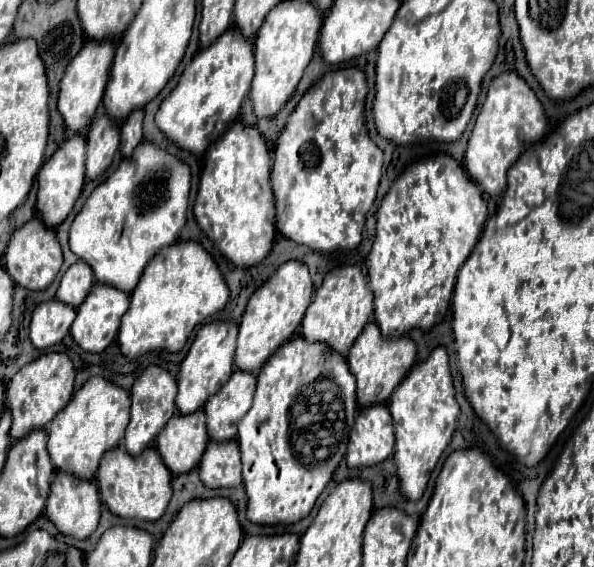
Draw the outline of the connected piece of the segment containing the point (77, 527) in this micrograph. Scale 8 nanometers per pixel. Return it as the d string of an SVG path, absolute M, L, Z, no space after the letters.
M62 471L54 475L54 481L50 483L50 495L48 495L44 513L58 527L60 533L72 535L76 539L90 537L98 527L100 511L102 511L102 503L100 503L98 487L92 481L76 477L72 473L62 473Z

